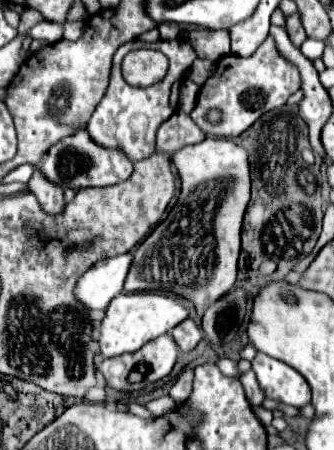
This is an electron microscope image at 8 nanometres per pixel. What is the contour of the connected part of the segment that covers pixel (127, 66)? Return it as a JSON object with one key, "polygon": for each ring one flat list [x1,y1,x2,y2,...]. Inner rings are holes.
{"polygon":[[130,51,122,61,122,75,132,87,150,87,161,81,168,69,168,59,160,51]]}

